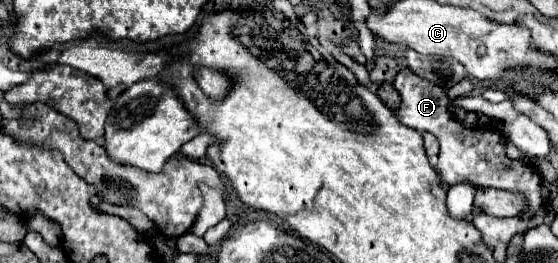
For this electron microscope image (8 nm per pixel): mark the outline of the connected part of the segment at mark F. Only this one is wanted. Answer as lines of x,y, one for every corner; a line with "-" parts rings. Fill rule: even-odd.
402,68
396,74
394,88
402,96
402,104
396,112
396,118
414,130
430,132
438,138
438,142
440,142
438,170
440,170
440,176
446,182
446,186
468,182
474,186
488,186
488,188
504,188
504,190
522,192
526,196
526,202
530,208
530,212
524,214
522,220
528,220
536,214
536,210
542,206
540,192
536,192
536,186
526,186
526,178
536,182
540,178
540,174
532,166
524,166
518,160
510,160
506,156
506,138
500,132
488,128
488,126
476,126
472,130
464,128
448,112
448,102
450,102
448,92
444,88
430,84
428,80
416,76
410,68

